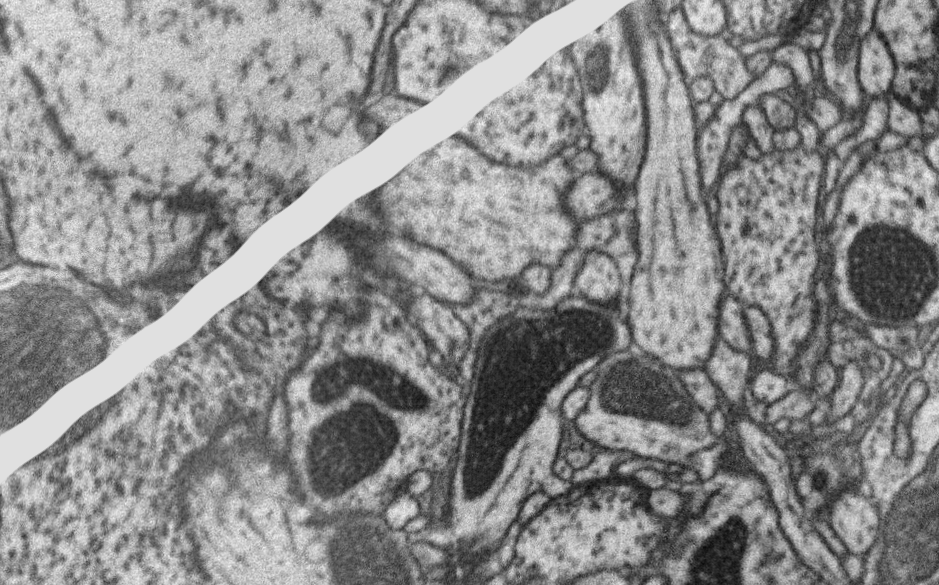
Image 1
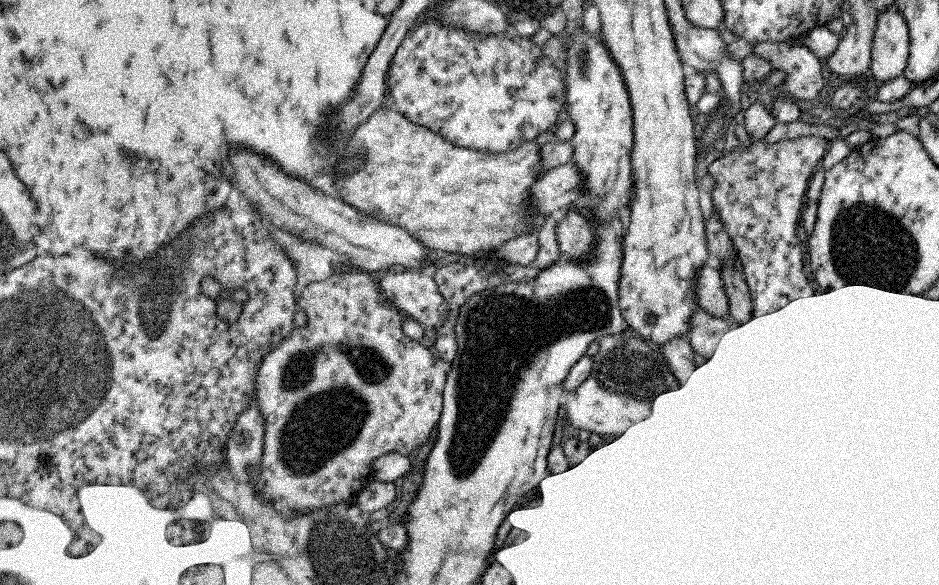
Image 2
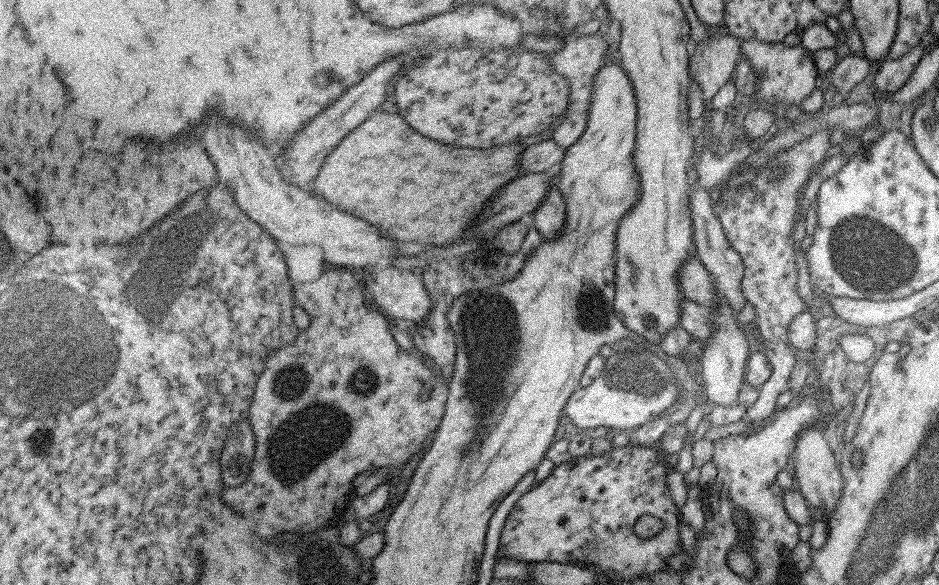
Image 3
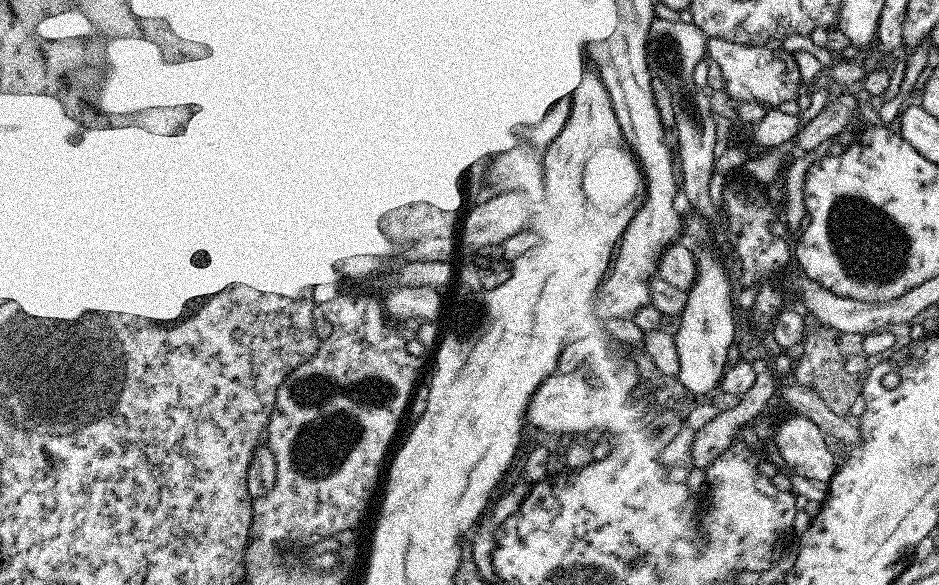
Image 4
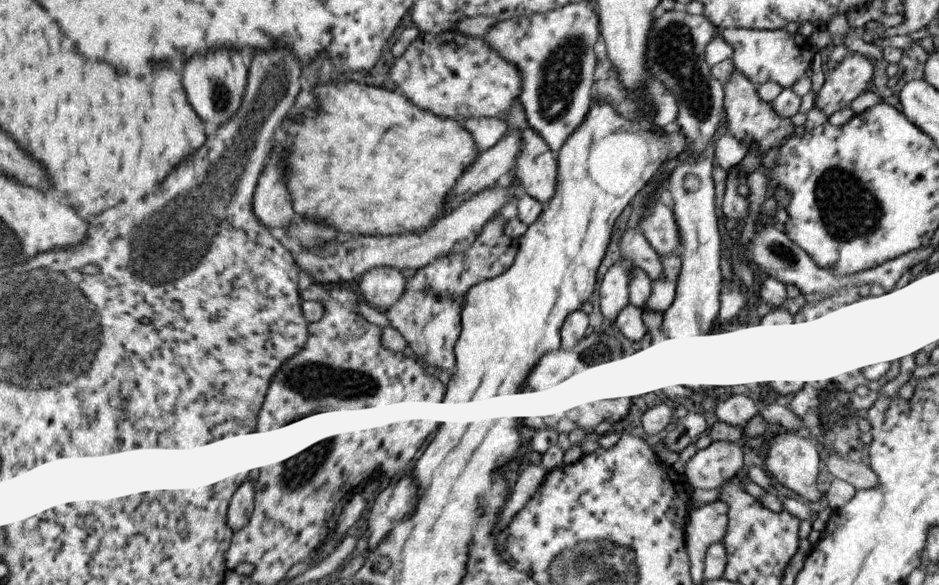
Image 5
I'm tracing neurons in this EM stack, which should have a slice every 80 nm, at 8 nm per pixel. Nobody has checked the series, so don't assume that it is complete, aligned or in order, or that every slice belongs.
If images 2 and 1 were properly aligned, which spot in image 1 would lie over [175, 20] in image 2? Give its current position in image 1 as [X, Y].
[174, 22]

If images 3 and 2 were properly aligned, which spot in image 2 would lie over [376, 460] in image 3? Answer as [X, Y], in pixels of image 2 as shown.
[383, 452]

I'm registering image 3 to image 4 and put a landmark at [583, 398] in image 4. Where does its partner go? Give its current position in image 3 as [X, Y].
[606, 399]

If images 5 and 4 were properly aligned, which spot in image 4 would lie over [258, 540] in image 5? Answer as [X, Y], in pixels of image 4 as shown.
[281, 518]

